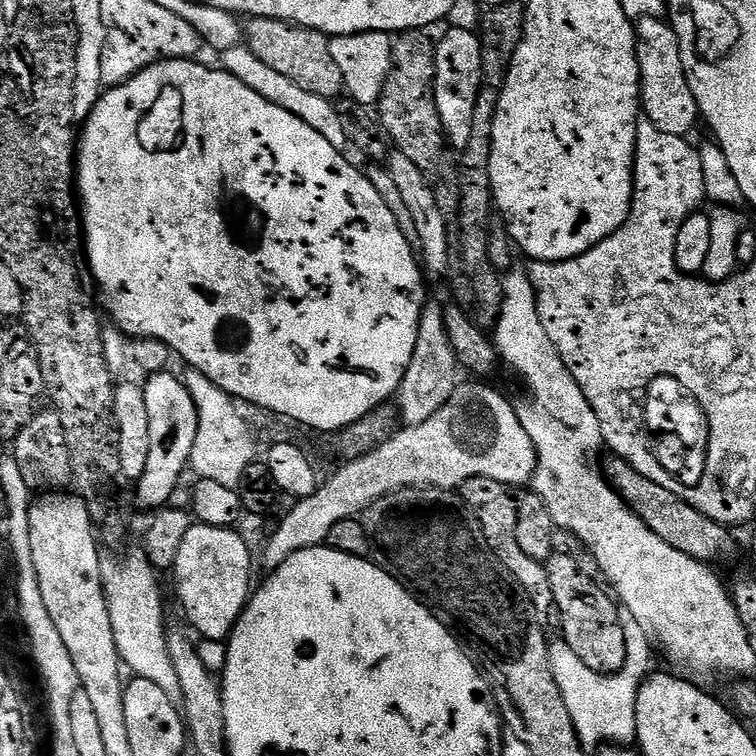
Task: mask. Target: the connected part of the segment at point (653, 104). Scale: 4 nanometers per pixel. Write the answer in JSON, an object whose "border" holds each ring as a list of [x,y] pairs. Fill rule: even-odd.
{"border":[[[643,32],[636,34],[636,57],[640,67],[640,98],[643,115],[662,134],[674,134],[687,137],[688,131],[701,119],[700,108],[696,104],[694,94],[690,94],[690,82],[686,82],[686,74],[682,66],[682,54],[678,46],[675,32]]]}

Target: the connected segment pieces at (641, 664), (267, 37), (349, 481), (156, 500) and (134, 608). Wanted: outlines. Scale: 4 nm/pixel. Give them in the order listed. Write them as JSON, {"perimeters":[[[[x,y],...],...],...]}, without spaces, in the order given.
{"perimeters":[[[[620,608],[620,621],[626,634],[626,662],[620,672],[612,672],[607,676],[590,670],[590,666],[586,666],[586,662],[582,662],[578,654],[574,654],[567,646],[561,647],[561,652],[557,656],[555,653],[552,660],[552,673],[558,682],[558,690],[566,702],[566,710],[570,710],[580,743],[588,750],[596,750],[607,744],[628,746],[636,739],[636,699],[640,685],[648,679],[653,667],[654,644],[642,626],[638,626],[638,618],[634,618],[630,610]]],[[[254,16],[243,25],[242,40],[255,58],[260,58],[266,66],[273,67],[310,94],[324,96],[332,102],[336,100],[336,95],[344,92],[342,70],[338,70],[330,55],[329,37],[324,33],[304,28],[300,24],[289,24],[287,20]]],[[[461,383],[450,394],[450,402],[418,426],[401,427],[392,433],[392,437],[382,442],[372,452],[359,456],[356,460],[348,460],[345,468],[340,468],[328,481],[321,483],[314,494],[297,499],[294,510],[281,521],[281,526],[273,536],[267,537],[264,544],[265,569],[271,570],[282,566],[290,554],[298,554],[303,548],[318,548],[327,541],[330,530],[338,522],[359,517],[375,500],[388,496],[400,488],[442,488],[459,489],[470,478],[494,478],[509,486],[527,485],[536,474],[536,451],[534,442],[530,442],[530,434],[522,430],[522,422],[518,418],[513,401],[508,401],[500,392],[487,388],[487,383]]],[[[165,370],[143,381],[146,398],[146,415],[150,418],[150,454],[146,458],[146,470],[134,488],[134,496],[144,508],[159,510],[169,503],[176,492],[180,479],[190,468],[194,438],[198,434],[198,410],[194,398],[179,375],[171,376]]],[[[136,544],[136,547],[123,552],[106,552],[101,555],[101,583],[103,592],[107,598],[110,622],[112,622],[112,632],[116,642],[117,652],[121,661],[130,669],[137,679],[152,682],[165,691],[166,696],[171,700],[179,701],[182,698],[181,682],[178,680],[178,674],[174,671],[173,660],[170,658],[166,628],[163,628],[164,620],[164,600],[162,590],[156,585],[154,580],[158,576],[156,569],[148,560],[143,545]]]]}

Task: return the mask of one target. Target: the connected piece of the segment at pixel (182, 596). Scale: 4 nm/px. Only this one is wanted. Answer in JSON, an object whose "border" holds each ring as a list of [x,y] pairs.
{"border":[[[196,522],[182,538],[182,550],[178,550],[174,569],[176,596],[197,634],[208,640],[227,641],[250,599],[252,552],[236,531],[235,527],[215,528]]]}

